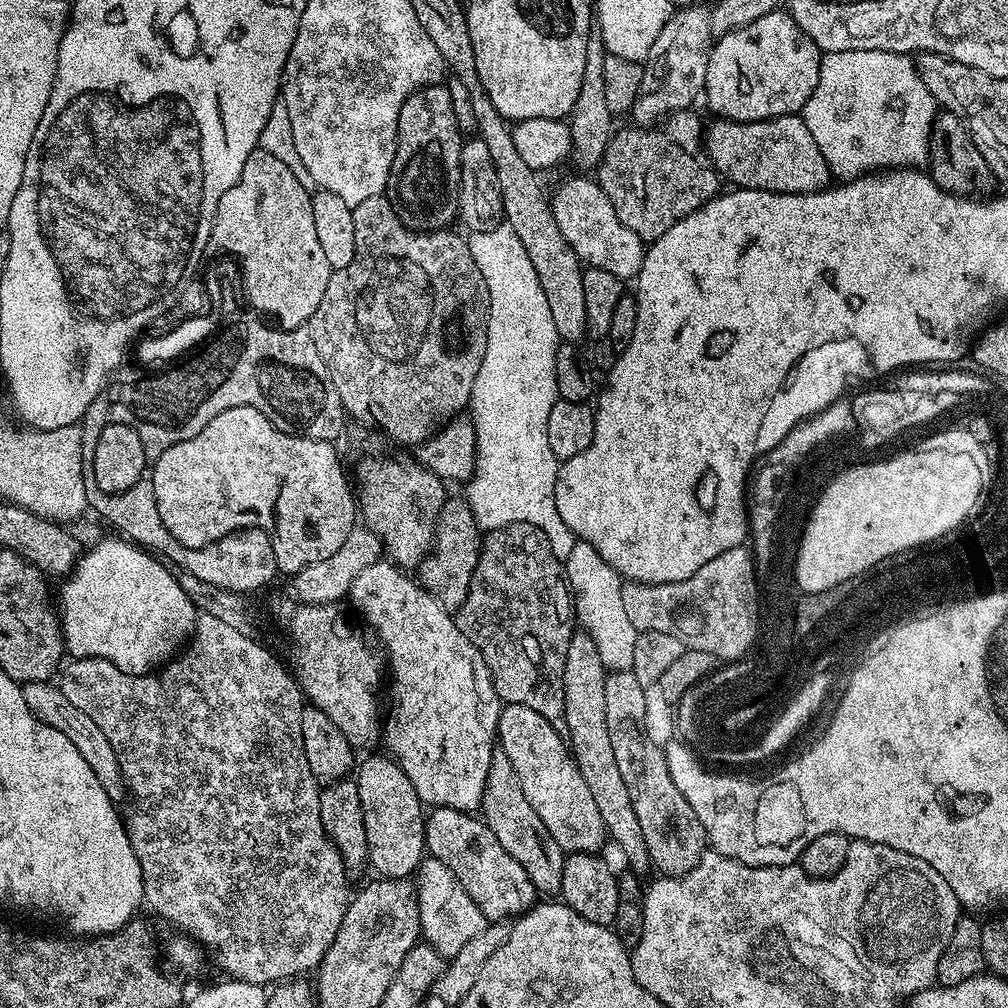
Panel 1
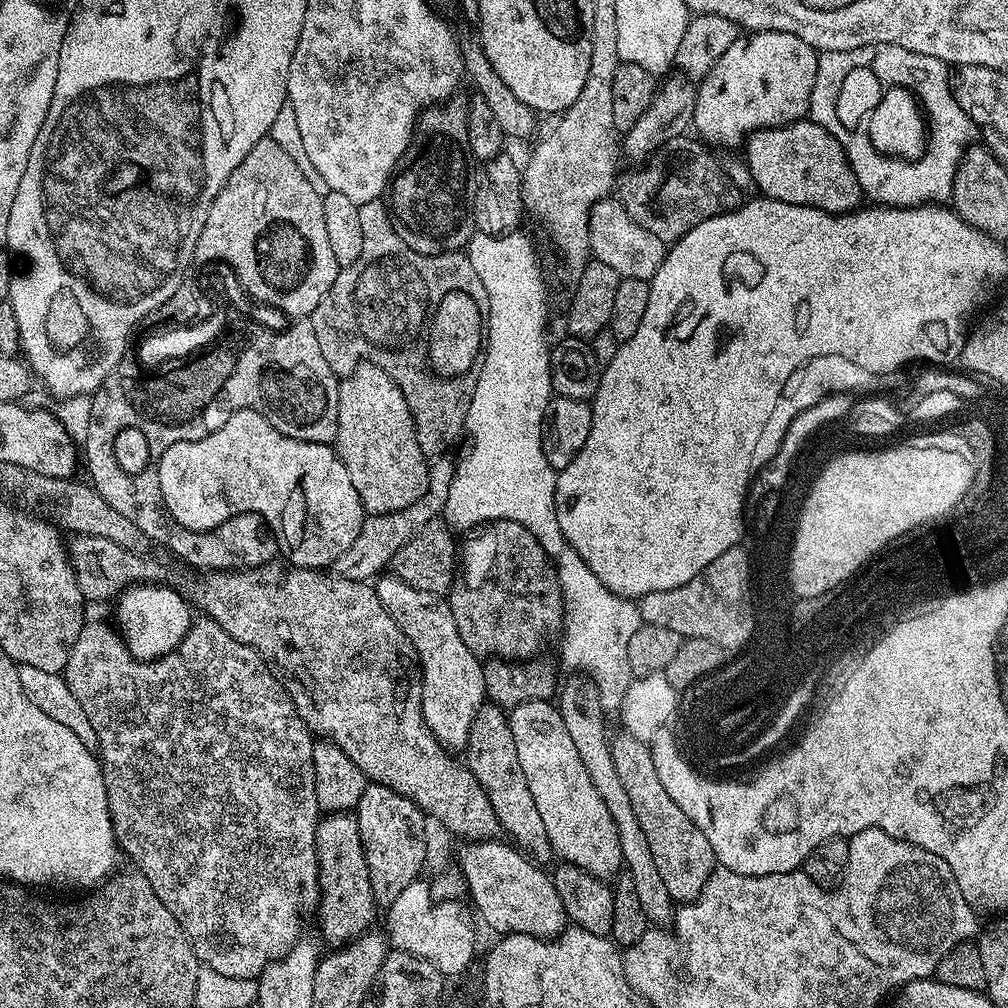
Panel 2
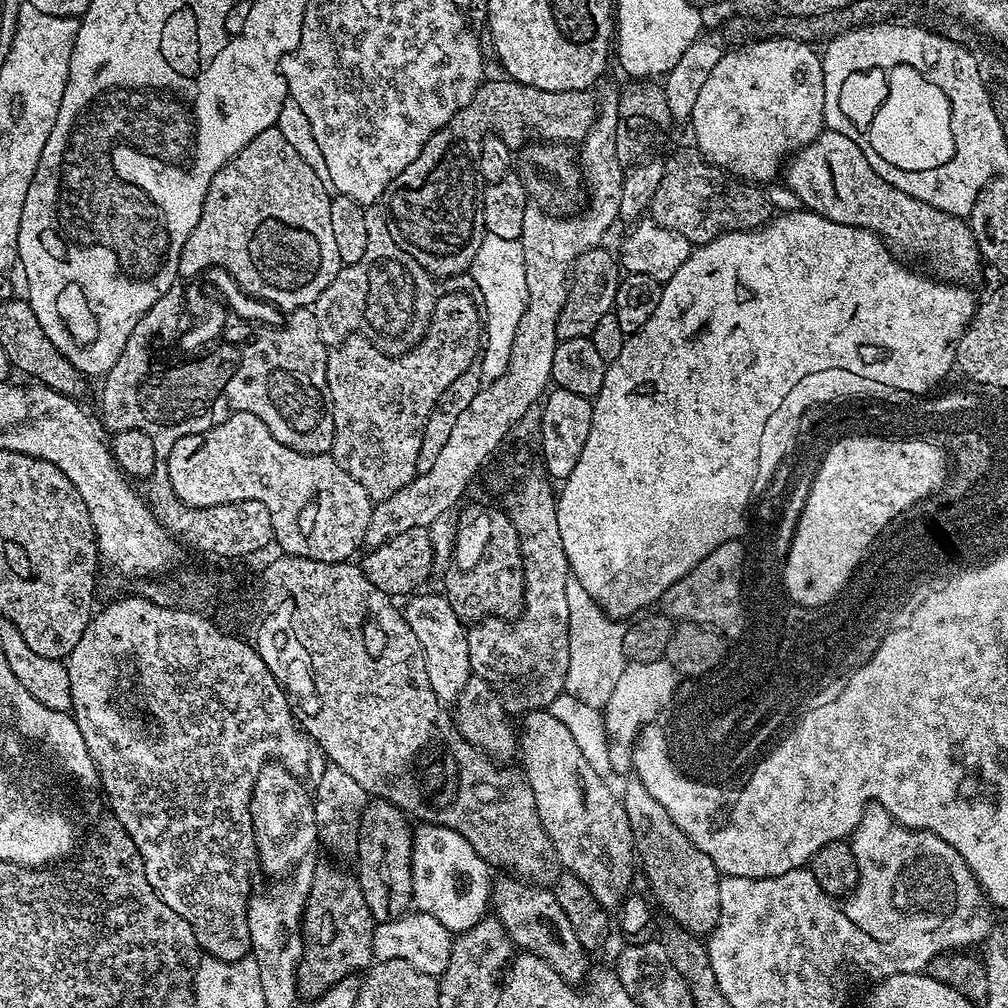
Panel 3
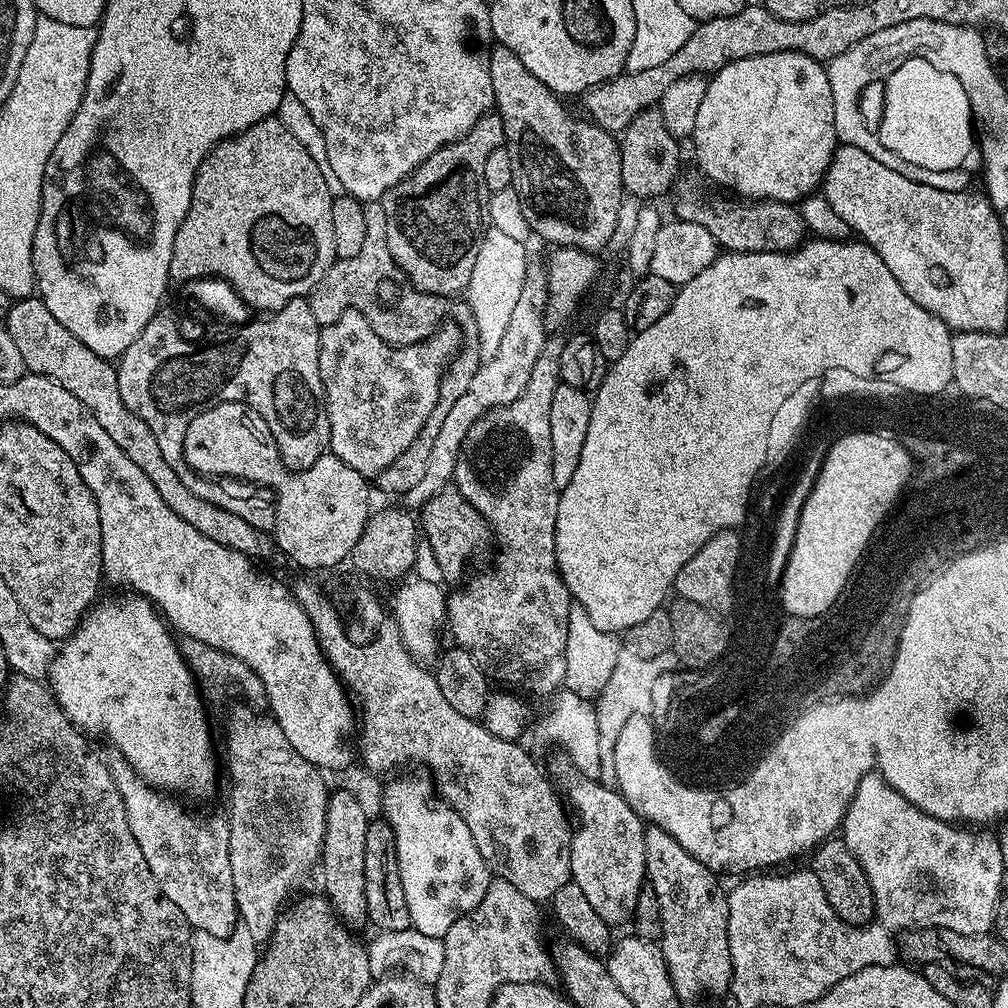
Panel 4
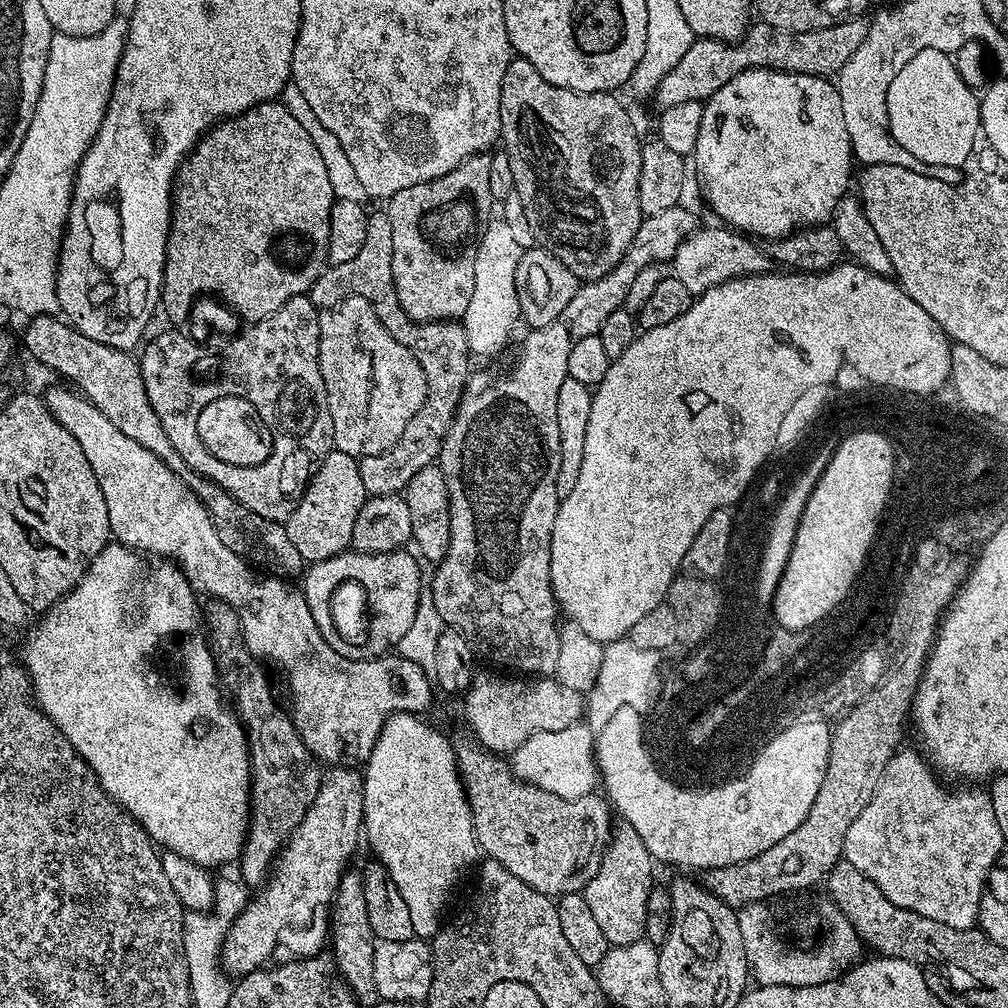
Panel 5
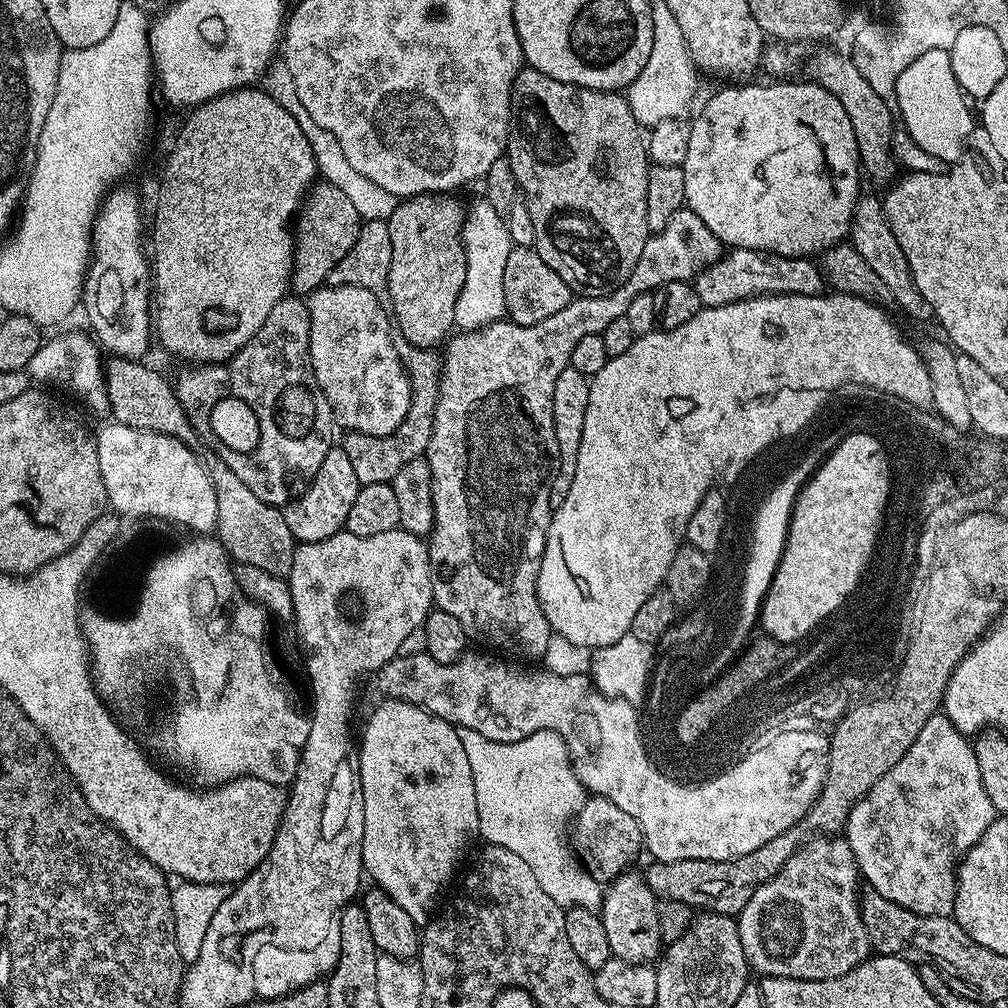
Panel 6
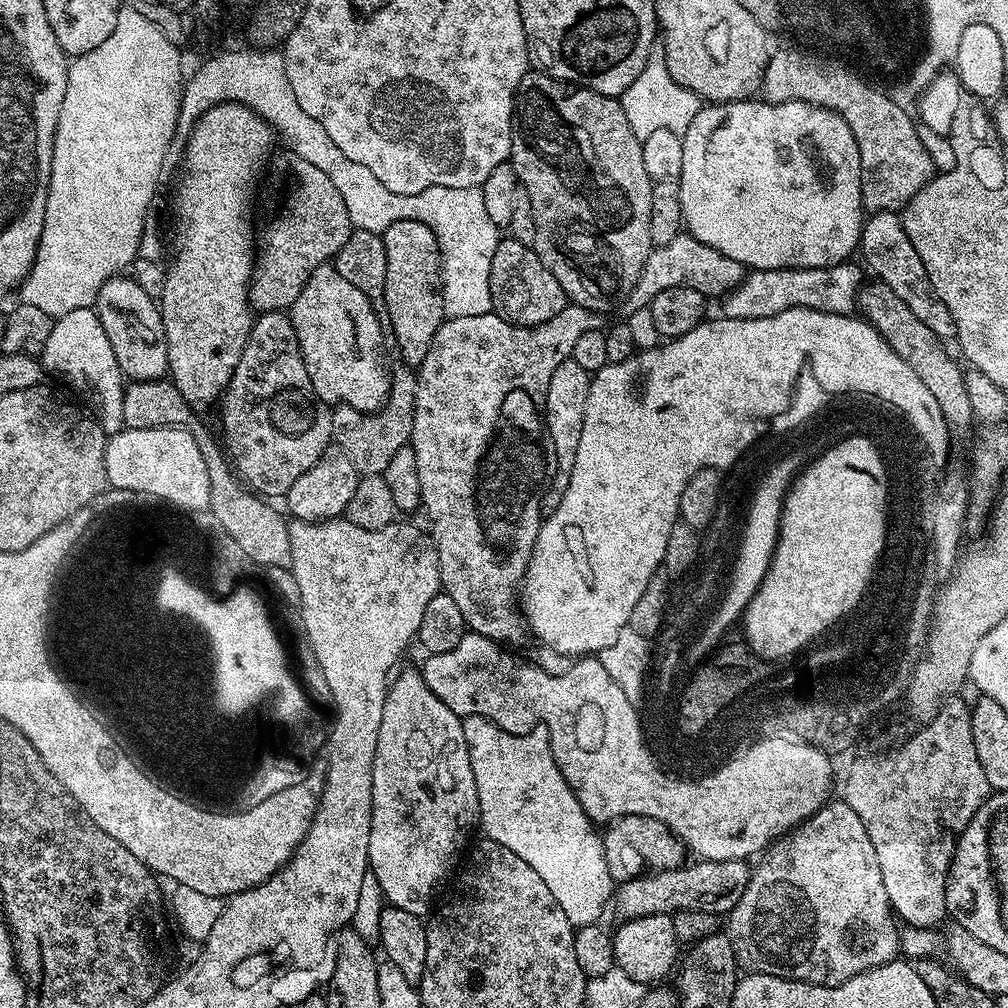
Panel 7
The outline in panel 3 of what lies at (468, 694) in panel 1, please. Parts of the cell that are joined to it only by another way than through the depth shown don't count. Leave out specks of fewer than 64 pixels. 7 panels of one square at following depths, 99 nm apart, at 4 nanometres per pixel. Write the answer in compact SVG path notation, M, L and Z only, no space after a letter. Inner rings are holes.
M424 594L413 595L407 601L409 604L403 605L402 611L410 630L414 630L418 642L422 642L422 650L426 658L426 674L430 674L430 686L440 703L448 706L455 701L462 686L466 686L466 682L474 674L470 666L466 624L458 618L458 614L454 614L447 595L420 595Z

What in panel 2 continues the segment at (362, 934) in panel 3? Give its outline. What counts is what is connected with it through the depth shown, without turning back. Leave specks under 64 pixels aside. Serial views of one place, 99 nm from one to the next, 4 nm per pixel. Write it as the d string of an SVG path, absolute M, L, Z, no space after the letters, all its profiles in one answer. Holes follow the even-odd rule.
M330 812L321 815L316 823L314 846L318 858L318 874L320 875L320 932L324 935L323 943L328 946L343 946L357 940L363 932L369 931L376 920L378 905L374 898L374 890L370 886L370 868L366 866L366 854L362 850L362 834L358 830L358 822L352 812Z

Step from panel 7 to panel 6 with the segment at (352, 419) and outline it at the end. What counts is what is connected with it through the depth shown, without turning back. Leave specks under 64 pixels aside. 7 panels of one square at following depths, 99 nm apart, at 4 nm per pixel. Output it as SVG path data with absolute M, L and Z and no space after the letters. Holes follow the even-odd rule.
M432 350L412 355L416 356L407 357L406 360L406 371L412 382L412 401L402 426L398 426L398 430L389 436L366 436L357 432L348 432L345 440L342 441L346 458L350 458L350 463L354 466L354 474L362 486L391 484L394 474L398 474L398 470L402 470L406 462L419 460L428 451L430 434L434 426L434 410L438 402L442 360Z

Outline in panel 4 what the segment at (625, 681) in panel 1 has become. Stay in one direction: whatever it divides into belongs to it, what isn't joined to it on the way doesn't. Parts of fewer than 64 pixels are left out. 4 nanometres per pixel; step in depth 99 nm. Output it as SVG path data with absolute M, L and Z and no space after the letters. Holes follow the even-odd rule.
M660 828L644 829L646 842L646 880L658 898L662 914L659 938L662 958L668 967L678 998L691 1002L703 992L720 996L732 987L730 938L728 937L728 892L720 885L721 877Z

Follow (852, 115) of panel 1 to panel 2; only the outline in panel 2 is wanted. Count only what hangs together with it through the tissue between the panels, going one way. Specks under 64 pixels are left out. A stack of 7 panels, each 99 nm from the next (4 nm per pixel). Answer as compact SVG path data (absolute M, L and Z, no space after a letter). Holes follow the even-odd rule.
M874 44L862 46L849 52L821 52L818 56L818 74L814 78L814 90L810 94L808 107L810 119L818 126L826 129L838 143L844 147L848 165L860 183L860 191L869 201L889 208L915 208L917 204L939 204L952 199L952 183L956 167L964 157L965 148L973 143L974 125L972 120L958 106L956 96L950 83L950 68L938 58L930 58L926 54L914 54L914 50L902 50L902 46L890 44ZM871 63L886 80L908 84L916 88L924 100L928 100L928 112L932 112L932 148L928 148L928 156L916 164L916 168L904 168L904 164L892 164L892 160L880 160L872 148L868 148L868 140L864 136L852 136L852 132L844 132L844 124L838 123L838 116L833 112L833 93L850 66Z

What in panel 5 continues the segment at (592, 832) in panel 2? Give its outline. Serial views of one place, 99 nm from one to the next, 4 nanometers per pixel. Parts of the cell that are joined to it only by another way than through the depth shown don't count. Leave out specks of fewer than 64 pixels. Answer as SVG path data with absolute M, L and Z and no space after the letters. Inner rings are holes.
M621 823L608 841L598 872L590 878L582 893L609 945L632 944L635 940L644 939L646 898L654 886L652 867L652 855L646 850L642 838L638 838L630 825Z

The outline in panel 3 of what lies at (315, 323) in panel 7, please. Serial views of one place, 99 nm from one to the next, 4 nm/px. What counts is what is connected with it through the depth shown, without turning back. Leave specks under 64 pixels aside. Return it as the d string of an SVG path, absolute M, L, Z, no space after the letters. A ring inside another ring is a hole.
M445 292L443 296L440 296L434 306L434 314L430 318L430 326L426 330L426 334L414 347L401 356L388 356L382 350L374 347L364 336L357 335L346 337L342 343L335 345L329 351L326 362L326 382L328 383L328 398L332 406L332 417L334 418L334 442L330 455L338 462L338 466L342 466L342 470L346 470L346 474L350 474L350 478L354 478L354 482L359 482L362 485L362 490L366 490L366 494L373 502L390 498L390 494L398 494L398 490L402 490L402 486L409 484L418 474L416 467L418 466L418 450L422 450L422 434L438 398L442 398L442 394L446 394L450 382L455 382L467 368L471 368L477 363L481 352L482 312L477 301L467 292Z

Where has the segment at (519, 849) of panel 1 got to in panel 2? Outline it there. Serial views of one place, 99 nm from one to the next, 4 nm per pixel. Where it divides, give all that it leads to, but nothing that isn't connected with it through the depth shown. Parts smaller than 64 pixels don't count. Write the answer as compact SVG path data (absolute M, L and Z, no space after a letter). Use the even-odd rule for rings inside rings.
M485 702L478 709L470 726L466 751L466 766L482 786L486 798L490 798L490 806L501 829L505 833L508 831L507 839L525 856L537 862L553 859L554 853L546 838L546 825L538 815L538 806L534 806L530 786L526 786L526 774L522 774L522 765L518 763L518 746L514 746L514 734L510 731L508 712L499 704Z

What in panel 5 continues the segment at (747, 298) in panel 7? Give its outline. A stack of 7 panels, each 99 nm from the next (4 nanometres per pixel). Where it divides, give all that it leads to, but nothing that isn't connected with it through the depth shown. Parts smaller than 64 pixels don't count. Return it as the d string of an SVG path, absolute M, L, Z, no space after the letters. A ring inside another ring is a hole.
M727 226L716 227L720 228L697 227L680 243L670 261L671 275L676 276L693 297L701 296L706 290L739 276L765 275L774 264L771 255L765 249L763 252L755 239Z

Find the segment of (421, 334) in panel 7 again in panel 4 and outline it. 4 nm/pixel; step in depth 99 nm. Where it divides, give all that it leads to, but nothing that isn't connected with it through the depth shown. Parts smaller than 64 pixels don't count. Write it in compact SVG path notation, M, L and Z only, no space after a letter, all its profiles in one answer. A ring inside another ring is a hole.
M495 114L483 116L462 139L430 154L426 162L402 178L402 182L395 184L382 198L386 210L386 246L390 246L394 262L408 275L408 281L419 292L456 298L467 289L486 231L486 205L490 195L484 184L486 158L502 147L504 131L500 117Z

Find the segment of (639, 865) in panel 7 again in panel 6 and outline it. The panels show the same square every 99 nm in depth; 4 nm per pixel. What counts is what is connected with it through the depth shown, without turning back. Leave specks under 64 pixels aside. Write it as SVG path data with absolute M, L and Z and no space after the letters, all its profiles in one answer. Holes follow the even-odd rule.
M601 796L585 799L582 810L570 828L570 844L584 869L601 882L615 880L635 865L632 863L639 858L640 852L642 856L638 822L634 822L626 810L614 806L614 802Z

